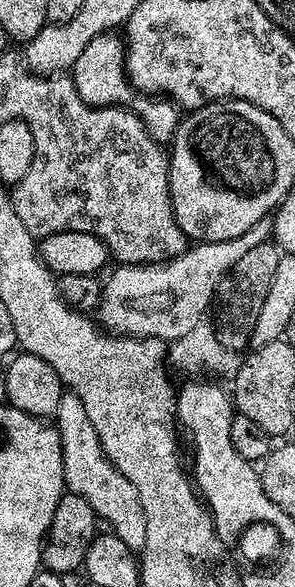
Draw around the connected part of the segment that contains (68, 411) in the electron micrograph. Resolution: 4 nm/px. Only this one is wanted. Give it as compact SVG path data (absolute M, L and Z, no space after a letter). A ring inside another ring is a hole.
M65 392L59 400L59 408L55 415L55 425L59 432L59 440L63 448L63 476L66 491L83 496L87 504L97 513L102 523L109 522L108 529L127 548L139 552L147 544L147 516L143 512L143 503L139 500L139 492L135 492L135 484L107 460L103 452L103 444L99 444L99 436L95 436L95 428L91 424L87 412L83 409L83 400L79 396Z

